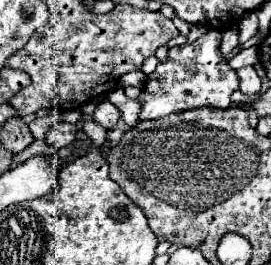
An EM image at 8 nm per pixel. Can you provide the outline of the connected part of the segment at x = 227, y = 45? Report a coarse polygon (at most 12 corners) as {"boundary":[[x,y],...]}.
{"boundary":[[224,31],[220,51],[228,55],[238,49],[238,31]]}

